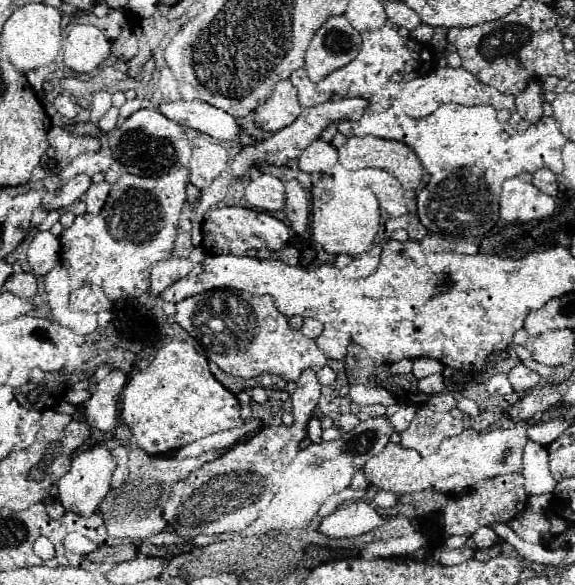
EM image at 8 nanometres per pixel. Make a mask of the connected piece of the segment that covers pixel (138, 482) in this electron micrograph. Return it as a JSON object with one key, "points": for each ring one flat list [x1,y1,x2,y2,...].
{"points":[[133,445,131,453,129,453,129,469,131,471,129,471,127,481,123,485,119,485,117,489,111,489,99,507,105,517,109,535,117,537,117,539,145,541,145,539,161,533,167,527,167,519,163,519,161,501,171,493,171,487,175,487,175,483,187,479,187,475,191,475,191,471,195,471,199,465,213,461,215,457,221,457,223,453,225,453,225,449,209,451,205,455,185,457,185,459,151,457,139,445]]}

